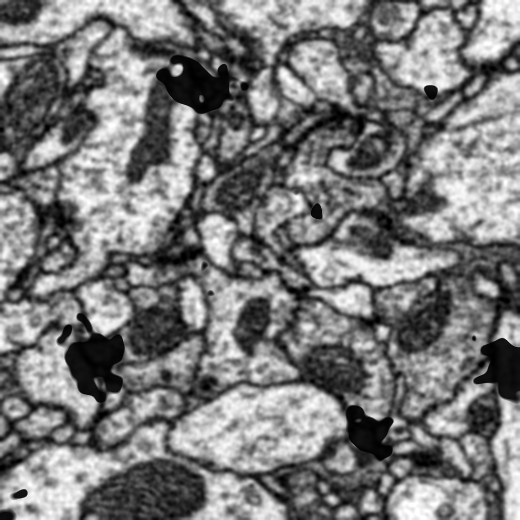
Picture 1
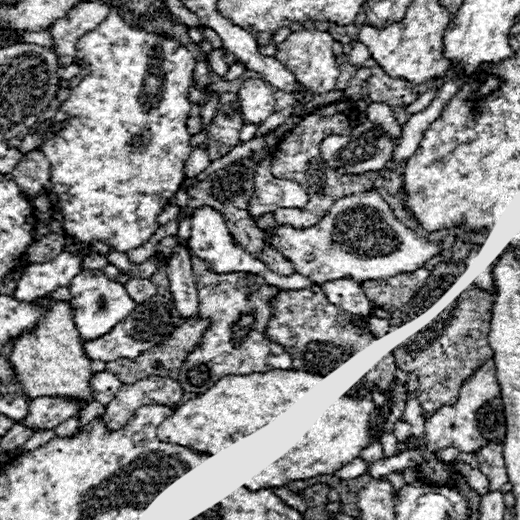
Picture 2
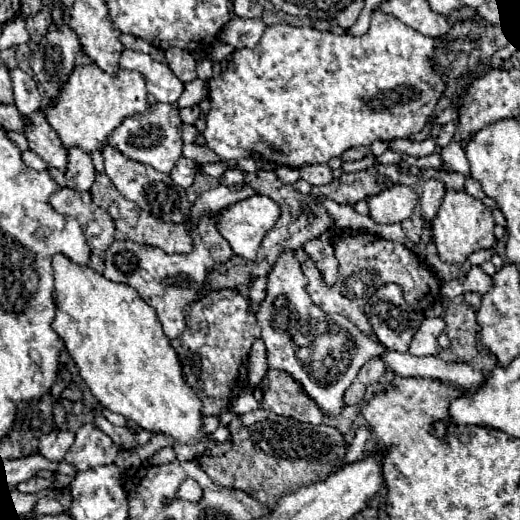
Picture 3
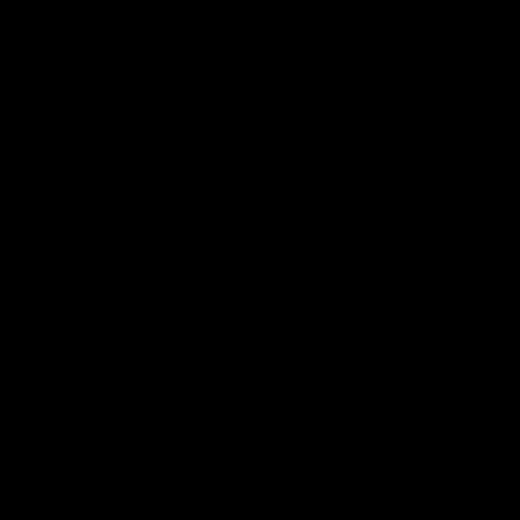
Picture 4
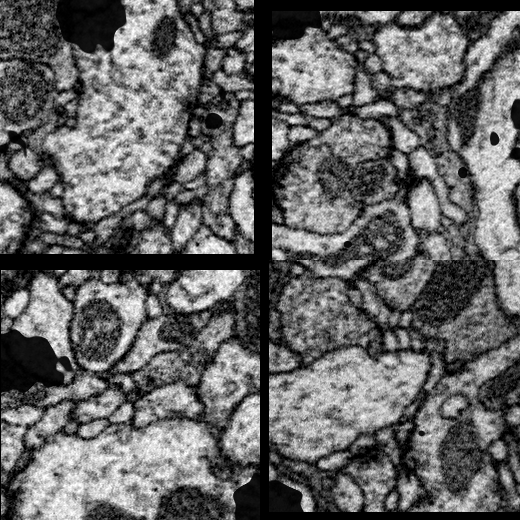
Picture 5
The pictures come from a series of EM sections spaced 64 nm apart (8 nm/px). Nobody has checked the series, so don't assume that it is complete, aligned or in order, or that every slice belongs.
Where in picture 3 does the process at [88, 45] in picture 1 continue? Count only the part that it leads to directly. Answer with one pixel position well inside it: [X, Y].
[411, 9]

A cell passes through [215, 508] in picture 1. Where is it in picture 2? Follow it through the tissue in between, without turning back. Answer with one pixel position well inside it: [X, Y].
[118, 512]

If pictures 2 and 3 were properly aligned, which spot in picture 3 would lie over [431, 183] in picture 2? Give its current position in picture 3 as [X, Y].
[394, 399]

